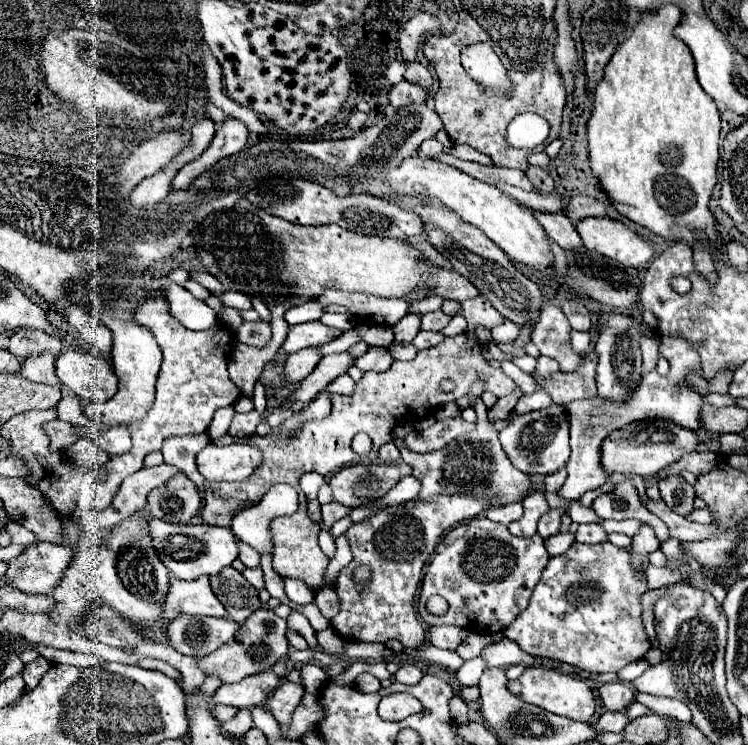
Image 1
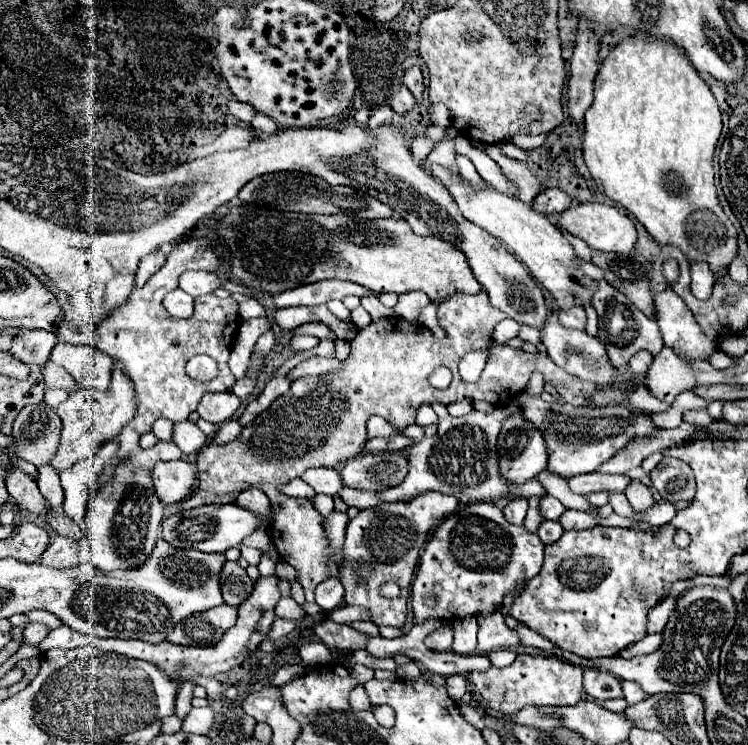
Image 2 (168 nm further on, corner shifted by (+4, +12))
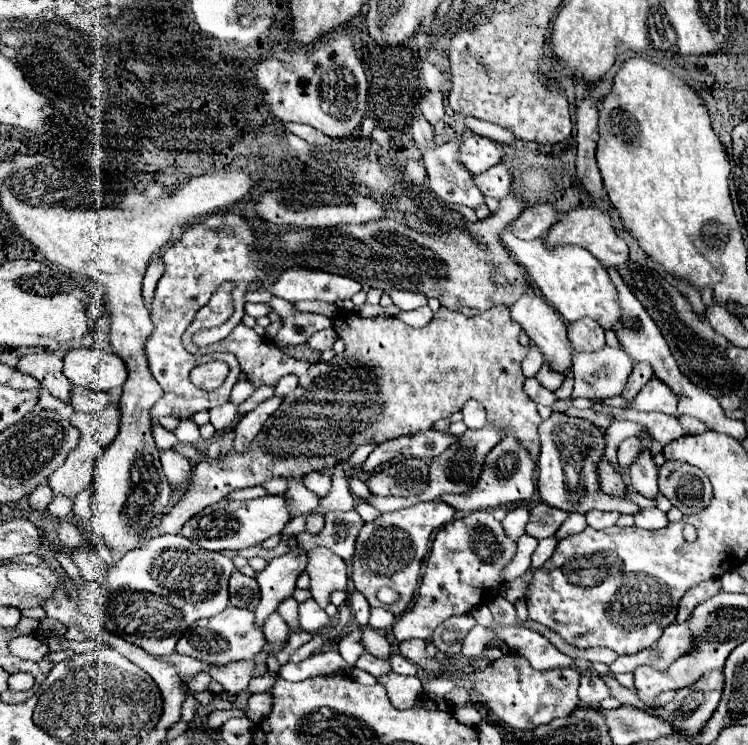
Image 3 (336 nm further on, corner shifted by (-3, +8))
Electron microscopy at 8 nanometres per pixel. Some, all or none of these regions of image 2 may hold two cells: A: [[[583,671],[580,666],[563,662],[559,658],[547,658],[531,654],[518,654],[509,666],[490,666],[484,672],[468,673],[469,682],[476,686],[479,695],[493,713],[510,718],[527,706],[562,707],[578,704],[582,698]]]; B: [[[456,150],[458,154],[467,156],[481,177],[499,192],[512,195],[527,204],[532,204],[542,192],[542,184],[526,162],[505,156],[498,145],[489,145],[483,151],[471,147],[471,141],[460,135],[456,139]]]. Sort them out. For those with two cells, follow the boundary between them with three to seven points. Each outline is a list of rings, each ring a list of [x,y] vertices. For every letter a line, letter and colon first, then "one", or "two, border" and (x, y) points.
A: one
B: two, border (486, 151), (515, 187), (513, 195)

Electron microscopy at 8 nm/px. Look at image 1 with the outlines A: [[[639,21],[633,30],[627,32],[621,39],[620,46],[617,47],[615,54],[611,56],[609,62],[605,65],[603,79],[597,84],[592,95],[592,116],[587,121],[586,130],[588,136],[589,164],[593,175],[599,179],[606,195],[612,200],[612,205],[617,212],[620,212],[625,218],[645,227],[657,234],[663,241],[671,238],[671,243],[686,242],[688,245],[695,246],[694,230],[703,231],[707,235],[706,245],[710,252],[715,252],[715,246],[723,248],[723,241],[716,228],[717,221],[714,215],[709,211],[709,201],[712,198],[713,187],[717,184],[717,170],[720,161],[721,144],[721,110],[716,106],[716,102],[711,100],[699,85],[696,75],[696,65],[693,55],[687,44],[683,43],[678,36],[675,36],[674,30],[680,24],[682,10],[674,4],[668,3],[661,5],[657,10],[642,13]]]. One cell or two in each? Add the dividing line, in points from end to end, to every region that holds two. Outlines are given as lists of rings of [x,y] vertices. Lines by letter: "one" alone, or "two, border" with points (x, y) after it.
A: one

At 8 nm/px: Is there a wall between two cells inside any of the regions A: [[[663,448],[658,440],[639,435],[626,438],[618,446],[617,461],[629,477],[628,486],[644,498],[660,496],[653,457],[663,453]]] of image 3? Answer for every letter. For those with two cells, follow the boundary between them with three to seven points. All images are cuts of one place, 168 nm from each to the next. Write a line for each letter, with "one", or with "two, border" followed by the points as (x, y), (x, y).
A: two, border (652, 457), (644, 451), (626, 471)

